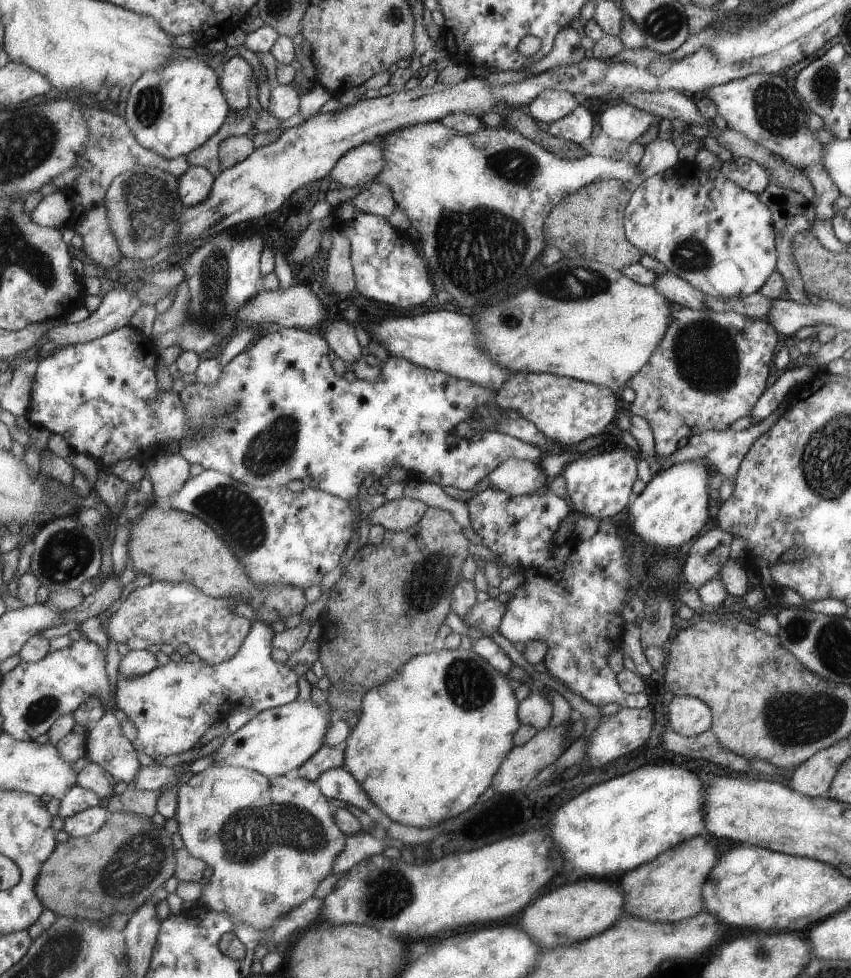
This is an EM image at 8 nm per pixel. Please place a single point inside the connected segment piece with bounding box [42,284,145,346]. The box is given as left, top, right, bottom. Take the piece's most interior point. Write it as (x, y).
(115, 311)

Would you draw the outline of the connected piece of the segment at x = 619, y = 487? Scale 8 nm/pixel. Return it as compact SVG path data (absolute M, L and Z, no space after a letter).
M619 448L603 450L597 454L592 453L591 456L575 458L567 463L562 476L566 484L565 496L571 504L571 509L579 514L596 518L598 521L615 516L617 512L625 508L629 500L631 484L637 478L635 464L637 460L633 458L633 454Z

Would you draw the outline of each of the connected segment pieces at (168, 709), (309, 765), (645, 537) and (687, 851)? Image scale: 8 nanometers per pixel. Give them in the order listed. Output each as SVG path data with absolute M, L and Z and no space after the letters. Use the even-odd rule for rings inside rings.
M256 620L252 622L251 632L244 638L239 652L228 661L210 665L205 661L188 663L182 658L174 658L166 665L157 667L143 676L124 677L120 674L116 690L116 706L131 719L138 728L135 748L151 758L179 754L193 748L201 735L211 724L224 720L243 698L250 698L255 711L270 709L295 701L297 696L297 677L284 663L271 659L272 636L269 624Z
M346 741L335 746L321 745L303 765L297 767L297 776L315 781L326 770L336 769L344 763L344 748Z
M697 461L678 462L661 467L636 495L629 506L629 522L636 536L655 552L671 553L667 548L677 548L695 536L707 520L707 470Z
M704 835L681 841L679 845L658 854L652 861L636 866L635 869L621 875L618 882L627 896L624 902L625 912L631 916L645 918L647 910L647 920L658 923L684 921L693 914L700 913L704 908L702 888L713 865L715 865L715 852L705 842ZM663 856L669 858L663 860Z

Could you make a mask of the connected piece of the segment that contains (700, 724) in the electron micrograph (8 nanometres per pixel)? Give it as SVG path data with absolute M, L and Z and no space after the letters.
M673 696L667 706L666 728L684 737L705 732L712 724L708 703L695 697Z

